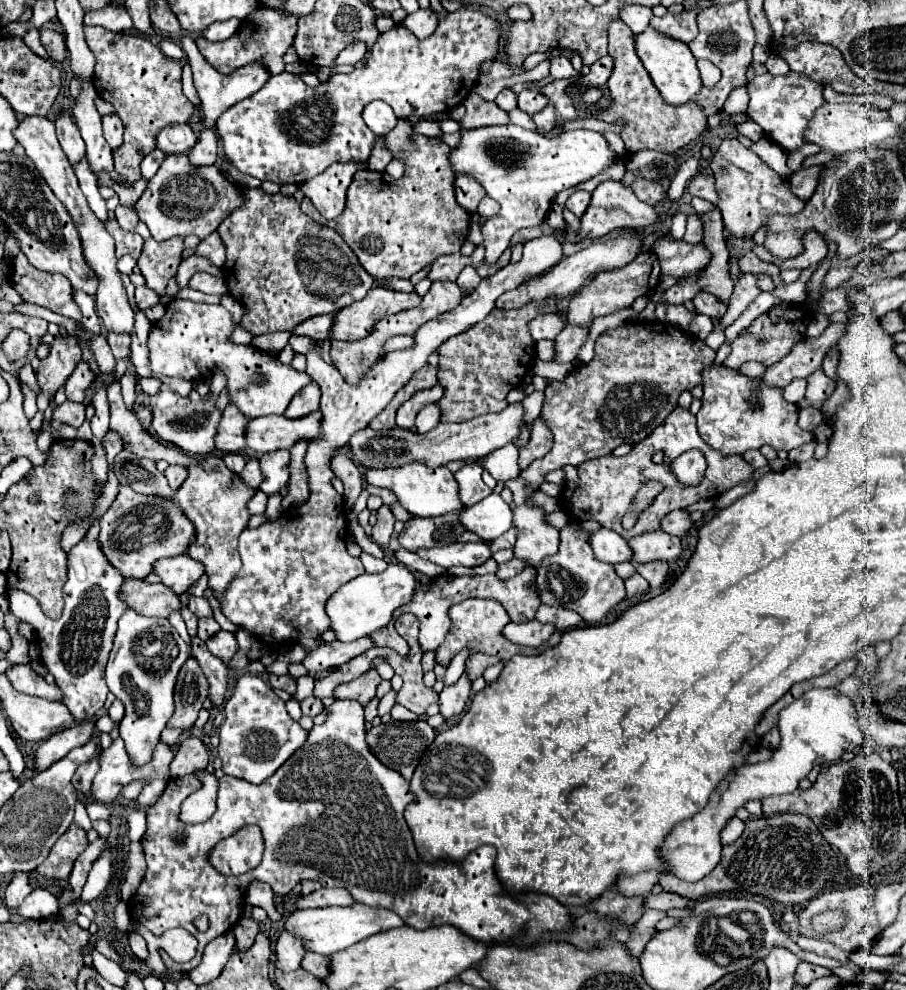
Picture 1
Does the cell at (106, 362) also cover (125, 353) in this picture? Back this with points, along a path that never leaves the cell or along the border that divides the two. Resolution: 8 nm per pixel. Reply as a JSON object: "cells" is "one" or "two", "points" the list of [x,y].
{"cells":"two","points":[[105,332],[110,349],[113,351],[116,361]]}

